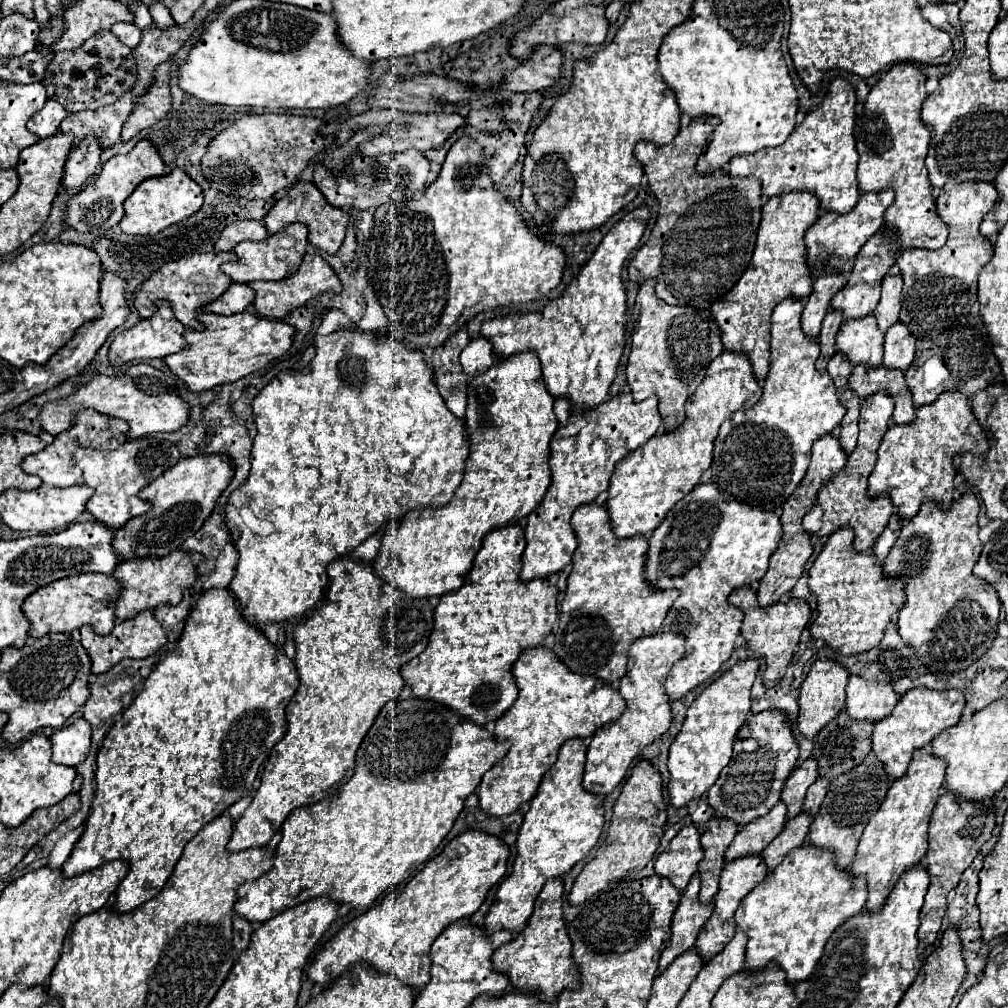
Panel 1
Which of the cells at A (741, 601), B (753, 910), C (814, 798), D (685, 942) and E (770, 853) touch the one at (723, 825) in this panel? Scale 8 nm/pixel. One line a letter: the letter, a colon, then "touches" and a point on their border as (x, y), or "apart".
A: apart
B: apart
C: apart
D: touches (699, 891)
E: apart

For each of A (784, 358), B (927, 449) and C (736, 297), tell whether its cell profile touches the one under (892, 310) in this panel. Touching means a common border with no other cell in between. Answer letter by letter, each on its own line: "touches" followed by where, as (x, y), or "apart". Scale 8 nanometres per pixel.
A: apart
B: apart
C: apart

